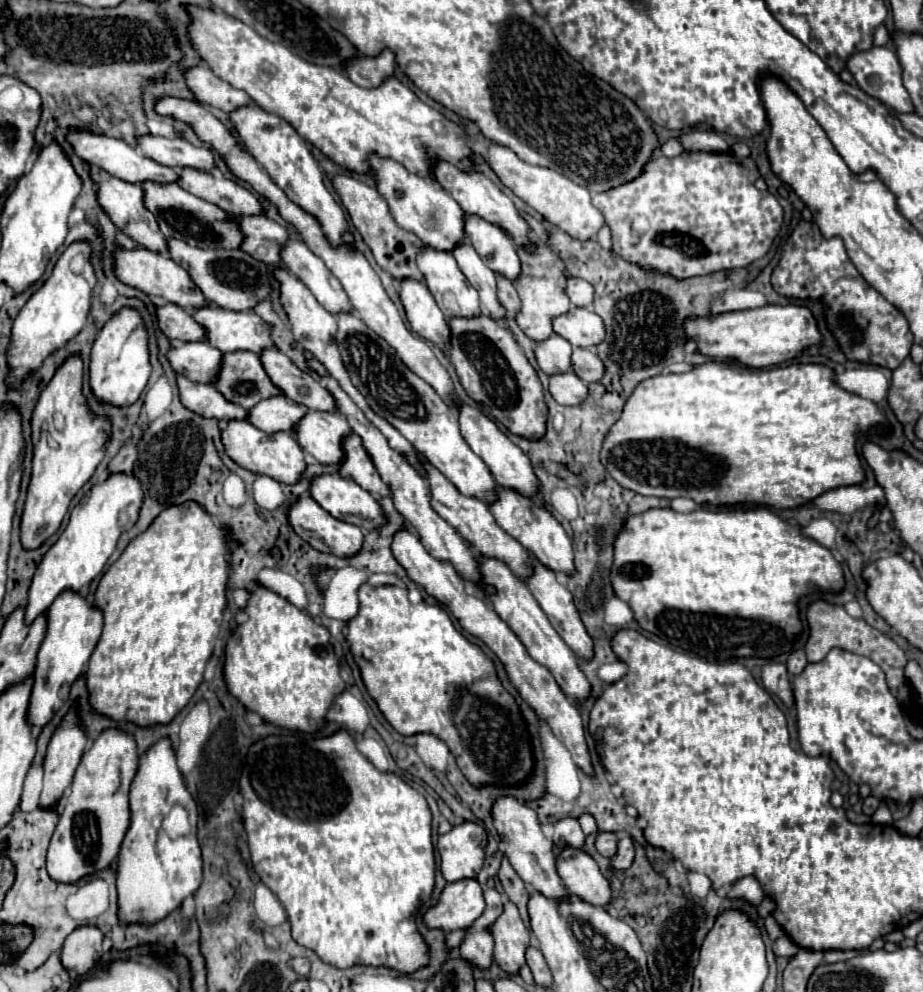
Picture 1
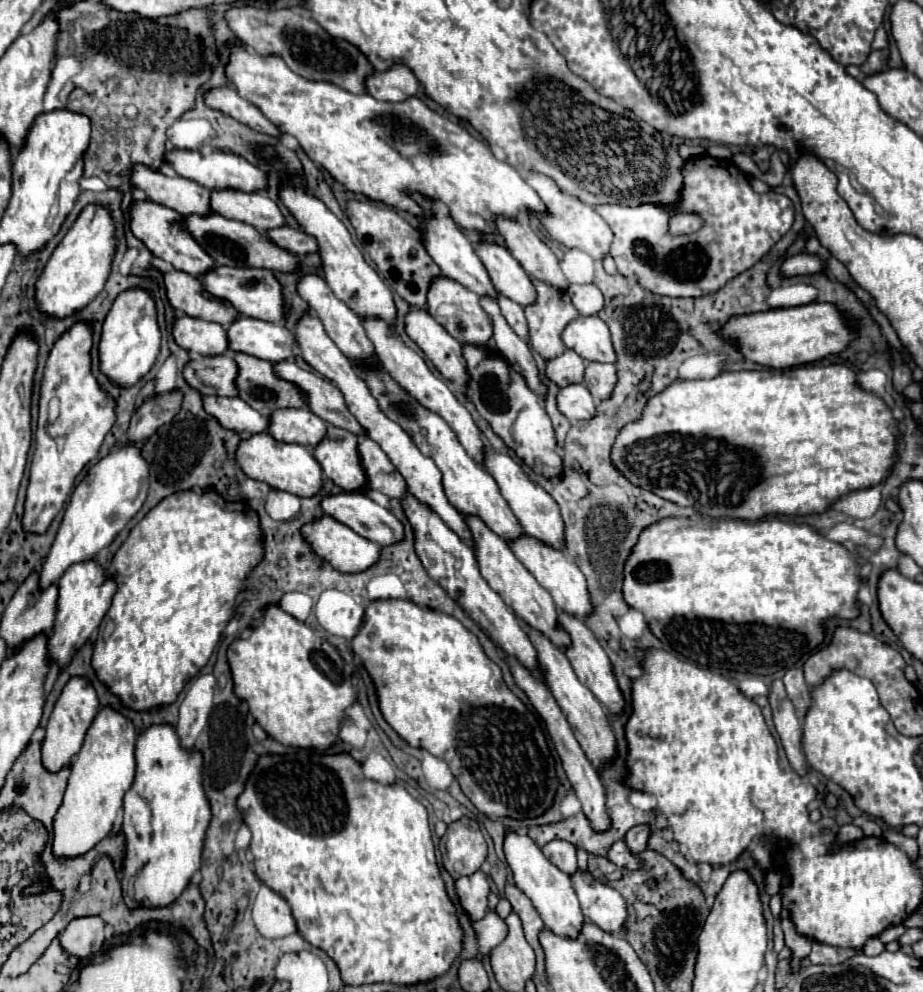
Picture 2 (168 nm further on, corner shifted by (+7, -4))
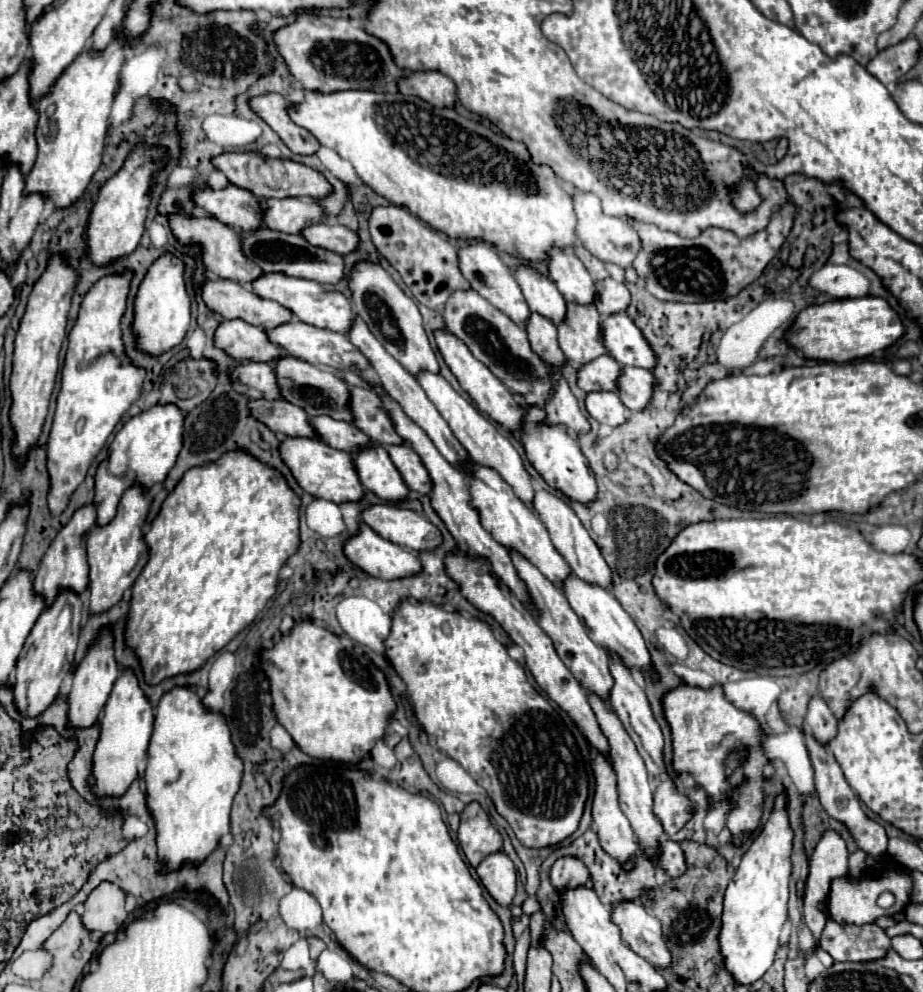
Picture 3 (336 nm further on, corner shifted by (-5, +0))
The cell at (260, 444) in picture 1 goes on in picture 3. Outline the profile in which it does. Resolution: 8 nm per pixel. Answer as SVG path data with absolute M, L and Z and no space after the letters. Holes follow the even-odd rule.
M286 438L280 444L280 454L282 460L288 464L292 470L296 482L312 496L332 500L336 504L342 502L360 502L364 496L364 488L360 484L358 472L354 468L354 458L348 452L330 448L322 440L312 440L312 438Z

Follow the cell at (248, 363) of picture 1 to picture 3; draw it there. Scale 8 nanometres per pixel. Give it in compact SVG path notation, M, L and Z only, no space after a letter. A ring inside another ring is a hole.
M294 356L280 358L278 362L274 362L274 368L276 368L278 386L282 390L282 396L288 402L304 408L310 416L326 414L334 420L344 420L344 422L354 424L354 416L350 410L350 388L342 378L338 378L336 374L332 374L328 370L320 370L320 368L312 366L310 362L304 362Z

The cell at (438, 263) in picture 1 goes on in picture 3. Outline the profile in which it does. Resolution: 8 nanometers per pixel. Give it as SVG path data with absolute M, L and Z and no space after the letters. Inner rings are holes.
M474 290L456 292L454 296L450 296L444 310L444 320L448 332L462 340L474 354L474 358L478 358L526 406L546 406L546 398L550 398L550 390L554 388L550 382L550 374L546 374L546 362L530 348L524 328L516 326L504 312L494 308Z

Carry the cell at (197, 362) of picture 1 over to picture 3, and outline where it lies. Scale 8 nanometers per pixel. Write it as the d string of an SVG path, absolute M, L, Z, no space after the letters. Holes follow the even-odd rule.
M244 362L240 368L234 370L232 376L236 392L248 398L266 398L266 400L280 400L282 394L278 390L274 364L264 362Z

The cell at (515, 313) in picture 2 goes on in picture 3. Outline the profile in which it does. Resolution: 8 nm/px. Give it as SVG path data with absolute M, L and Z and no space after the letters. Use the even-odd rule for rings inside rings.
M532 314L526 324L526 332L528 332L528 340L530 340L532 350L544 362L550 362L552 366L558 366L558 368L562 368L566 364L566 356L562 354L562 350L558 346L556 326L552 322L548 322L540 314Z

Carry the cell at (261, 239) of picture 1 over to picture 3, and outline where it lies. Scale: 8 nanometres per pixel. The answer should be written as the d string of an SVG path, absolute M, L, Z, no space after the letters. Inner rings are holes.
M314 224L314 226L308 226L302 236L312 244L312 246L318 246L318 248L326 248L326 250L332 250L336 254L350 254L354 250L358 250L360 246L360 236L358 232L342 226L342 224L336 224L336 226L328 226L328 224Z

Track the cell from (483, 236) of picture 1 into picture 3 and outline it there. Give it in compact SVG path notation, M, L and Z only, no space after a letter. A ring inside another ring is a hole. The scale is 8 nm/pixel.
M530 266L516 268L514 276L532 312L548 318L554 326L566 320L566 300L562 298L554 282L550 282L544 274L536 272Z

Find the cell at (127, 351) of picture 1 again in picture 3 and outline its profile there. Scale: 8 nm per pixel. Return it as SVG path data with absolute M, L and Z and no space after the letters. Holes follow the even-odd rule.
M172 252L162 254L142 280L134 300L134 334L138 348L150 354L162 354L182 342L190 328L190 294L184 282L184 262Z

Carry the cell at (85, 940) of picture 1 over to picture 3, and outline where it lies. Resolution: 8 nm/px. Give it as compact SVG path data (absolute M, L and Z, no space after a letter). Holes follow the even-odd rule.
M102 882L100 886L96 886L88 900L86 900L86 910L82 916L84 926L94 932L118 932L128 916L126 908L124 908L124 900L126 894L120 886L114 886L112 882Z

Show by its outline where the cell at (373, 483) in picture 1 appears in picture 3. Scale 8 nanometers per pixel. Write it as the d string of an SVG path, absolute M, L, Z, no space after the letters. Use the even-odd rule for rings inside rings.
M390 446L388 454L390 454L394 466L400 470L402 478L406 480L406 484L410 486L410 490L416 490L420 494L432 492L430 474L428 474L426 466L422 464L422 460L418 458L418 454L410 446Z

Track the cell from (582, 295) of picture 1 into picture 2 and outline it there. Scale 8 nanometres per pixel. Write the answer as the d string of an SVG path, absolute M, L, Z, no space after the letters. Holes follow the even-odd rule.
M570 284L566 294L570 294L572 304L582 316L598 314L604 306L604 296L594 284Z

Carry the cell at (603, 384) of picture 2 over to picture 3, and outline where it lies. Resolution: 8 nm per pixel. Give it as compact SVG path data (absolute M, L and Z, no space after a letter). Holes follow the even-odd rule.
M628 366L622 370L622 376L618 380L618 396L628 410L640 412L650 404L656 382L658 380L650 370Z

